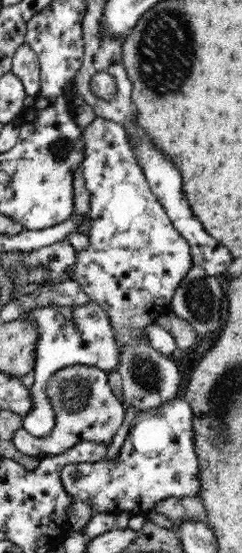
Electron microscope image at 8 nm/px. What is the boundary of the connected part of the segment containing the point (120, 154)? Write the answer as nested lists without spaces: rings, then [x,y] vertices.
[[[96,116],[87,127],[82,129],[84,141],[83,165],[80,169],[90,194],[90,209],[87,213],[89,223],[88,249],[75,253],[77,263],[71,275],[81,284],[94,306],[100,307],[109,317],[113,334],[119,346],[119,363],[115,371],[122,379],[123,403],[133,406],[137,412],[163,405],[179,395],[181,377],[179,369],[170,355],[159,353],[144,339],[146,327],[156,323],[157,318],[169,309],[169,303],[175,295],[183,276],[194,264],[190,254],[190,245],[175,230],[165,208],[155,198],[145,175],[139,166],[124,127],[114,121]]]

